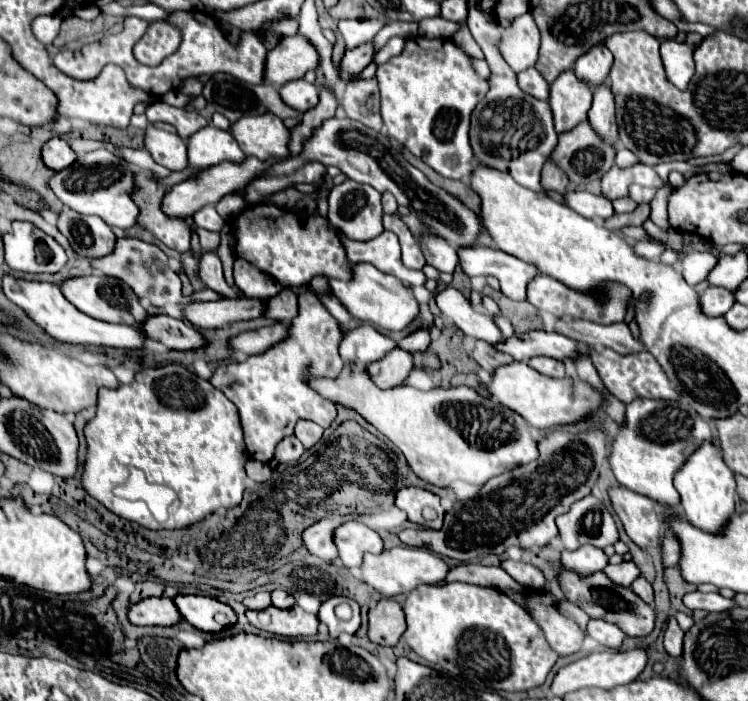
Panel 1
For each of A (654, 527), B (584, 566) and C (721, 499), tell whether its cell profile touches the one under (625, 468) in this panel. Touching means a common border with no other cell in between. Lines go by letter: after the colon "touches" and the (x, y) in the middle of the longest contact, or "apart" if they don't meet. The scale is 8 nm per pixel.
A: touches (645, 495)
B: apart
C: touches (683, 466)

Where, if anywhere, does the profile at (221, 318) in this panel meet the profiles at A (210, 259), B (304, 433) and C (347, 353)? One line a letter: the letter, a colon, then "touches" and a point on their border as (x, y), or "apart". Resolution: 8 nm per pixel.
A: touches (232, 298)
B: apart
C: apart

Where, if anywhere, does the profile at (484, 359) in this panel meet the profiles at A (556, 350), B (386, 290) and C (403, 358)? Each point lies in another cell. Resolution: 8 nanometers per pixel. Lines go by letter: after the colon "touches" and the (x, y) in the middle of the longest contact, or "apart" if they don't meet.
A: touches (502, 352)
B: apart
C: apart

